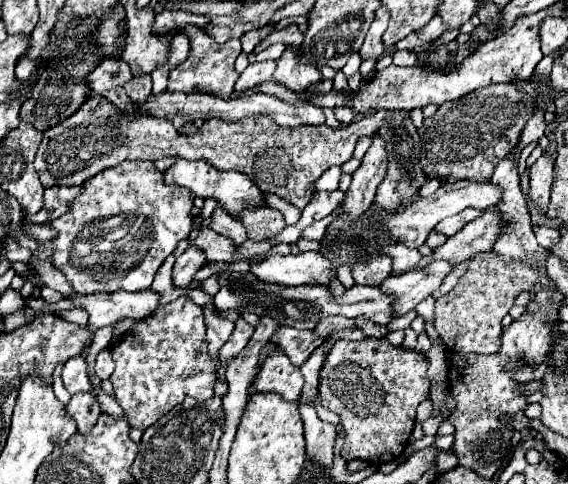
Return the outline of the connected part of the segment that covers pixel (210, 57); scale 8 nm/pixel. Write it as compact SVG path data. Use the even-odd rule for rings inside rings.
M190 25L175 33L189 35L191 37L191 53L189 57L185 59L185 63L179 65L179 69L173 69L171 75L169 75L169 85L167 85L167 91L179 91L179 93L193 93L197 87L203 89L205 93L213 93L217 97L231 97L231 93L235 91L235 81L239 79L237 71L235 71L235 59L237 55L241 53L241 41L239 39L231 39L223 45L215 43L205 29L199 29Z

